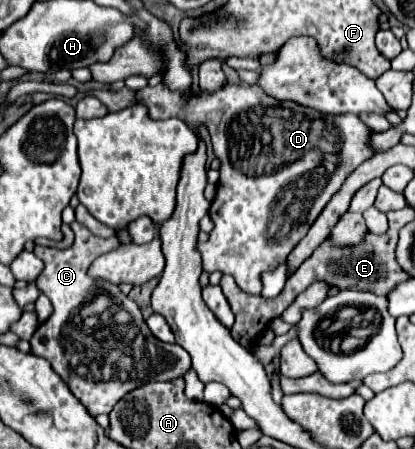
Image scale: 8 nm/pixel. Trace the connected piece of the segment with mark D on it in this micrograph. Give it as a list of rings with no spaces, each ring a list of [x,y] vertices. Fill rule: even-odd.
[[[162,83],[156,87],[144,87],[136,91],[136,99],[150,109],[152,119],[170,119],[178,117],[190,127],[206,127],[212,139],[214,155],[222,161],[220,181],[216,197],[210,205],[210,219],[214,229],[210,239],[198,245],[202,257],[202,271],[206,273],[228,273],[240,283],[240,289],[248,295],[262,293],[260,275],[274,271],[282,265],[296,247],[296,243],[308,233],[310,225],[316,221],[320,211],[328,205],[328,199],[340,191],[340,183],[360,165],[364,159],[374,155],[368,147],[370,129],[356,115],[322,115],[316,109],[292,103],[278,101],[270,97],[262,87],[254,85],[224,85],[216,93],[202,91],[198,97],[190,91],[172,91]]]

